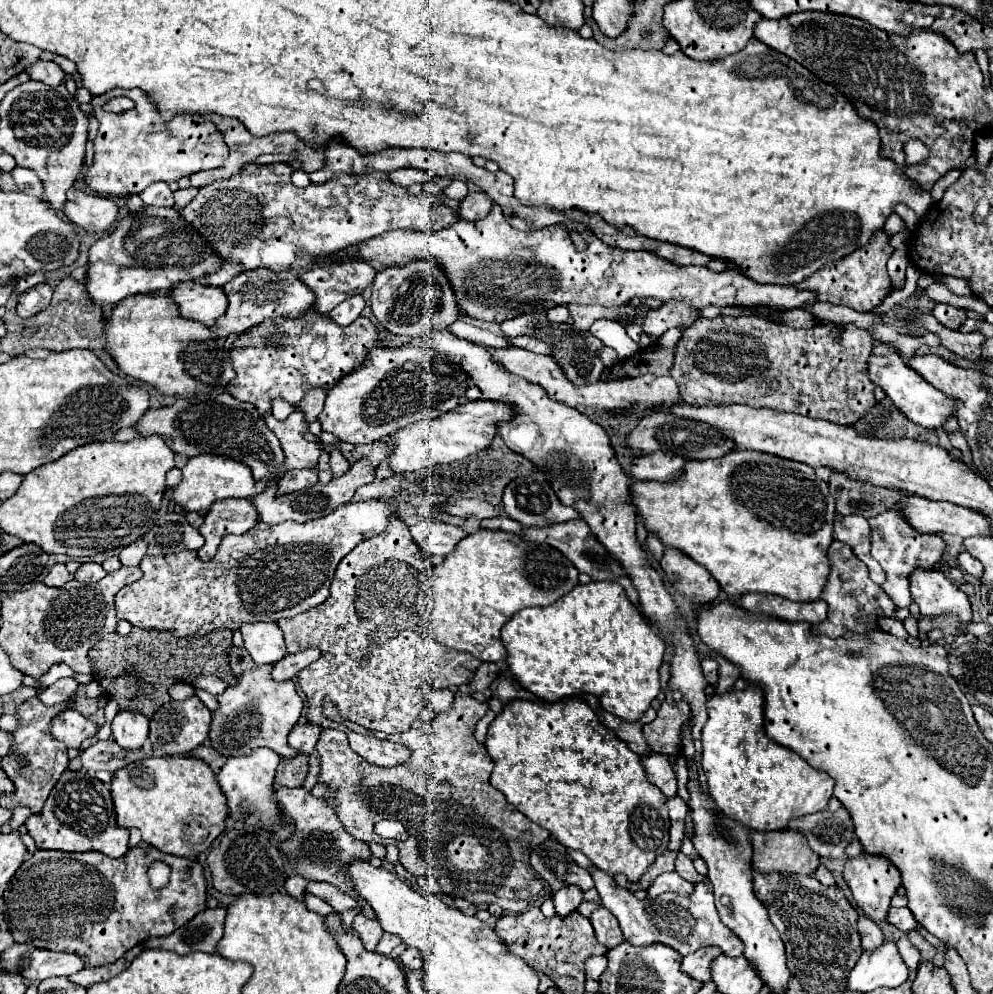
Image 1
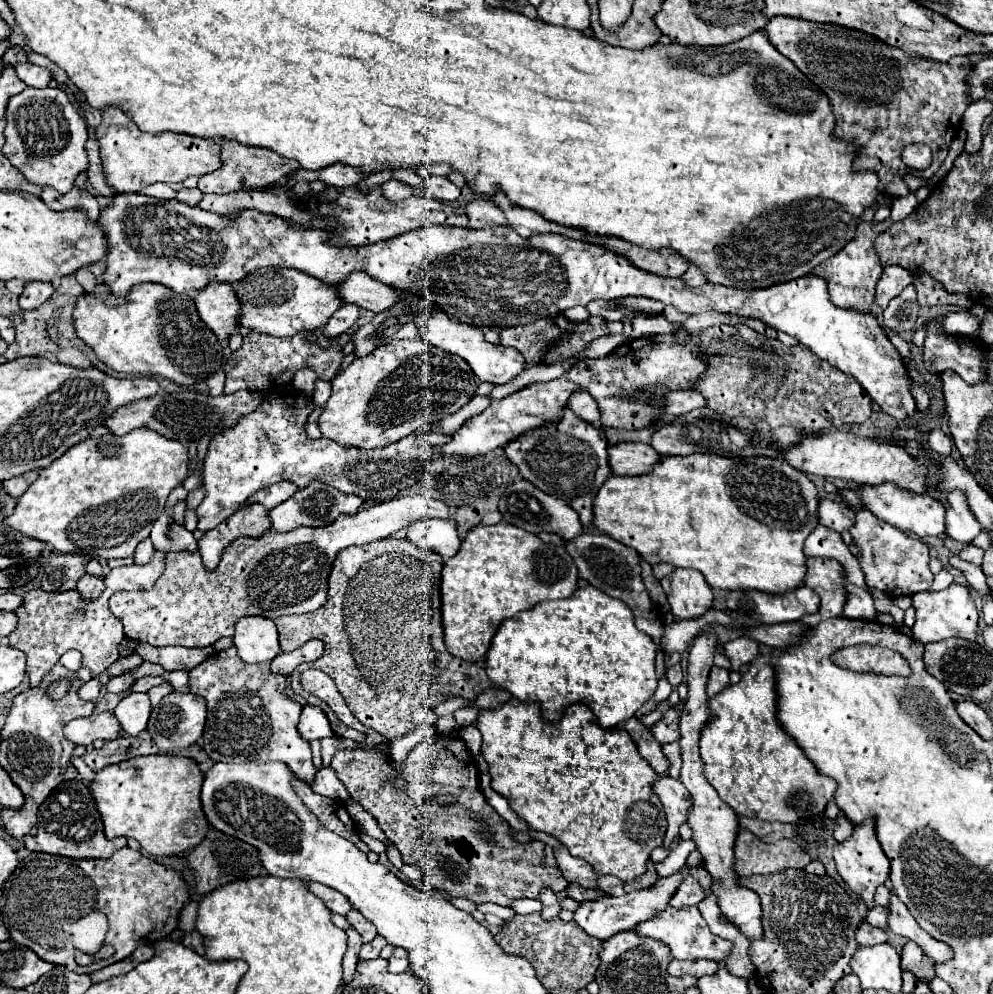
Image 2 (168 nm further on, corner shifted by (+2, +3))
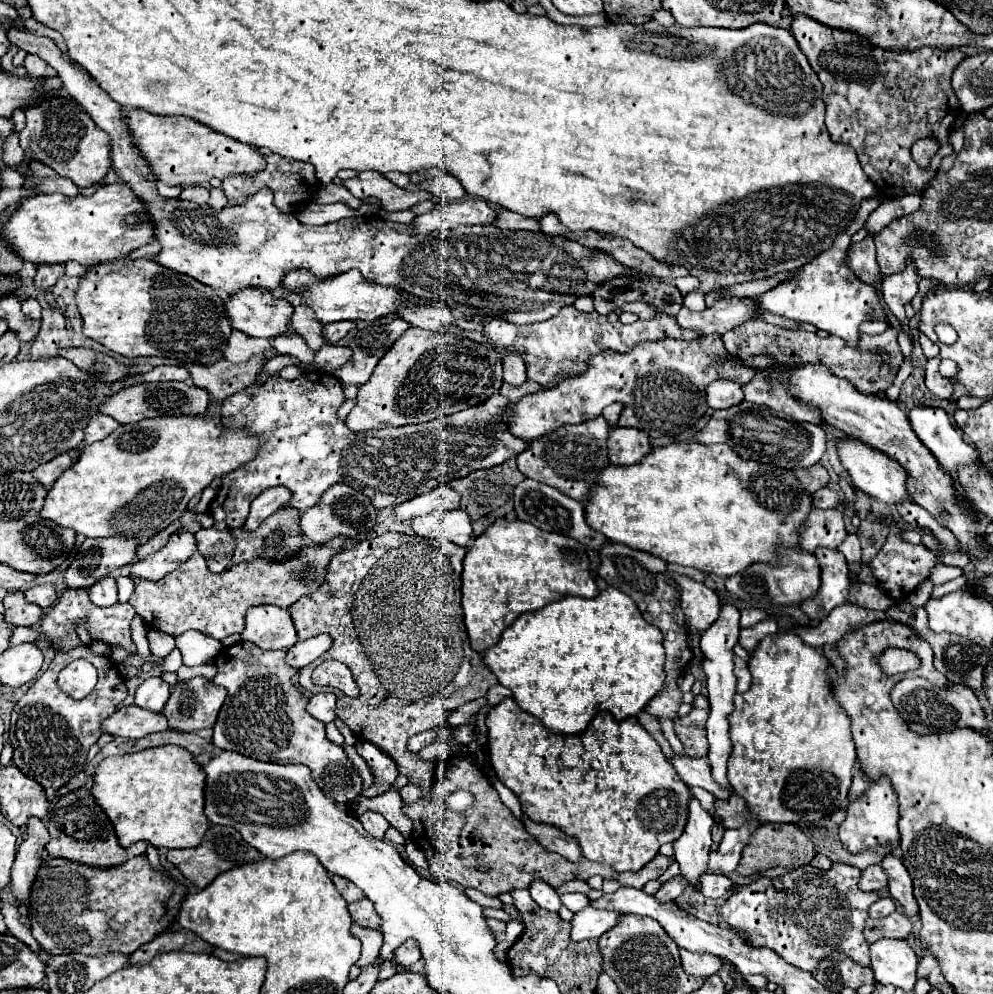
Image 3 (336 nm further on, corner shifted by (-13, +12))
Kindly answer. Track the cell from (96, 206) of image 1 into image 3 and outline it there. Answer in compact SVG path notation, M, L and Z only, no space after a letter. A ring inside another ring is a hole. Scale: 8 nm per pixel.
M29 160L27 166L33 172L31 176L25 178L25 188L27 190L37 190L39 194L61 192L61 194L65 194L69 198L73 198L73 196L79 194L79 188L75 188L75 184L71 184L71 180L61 178L53 168L45 166L43 162Z

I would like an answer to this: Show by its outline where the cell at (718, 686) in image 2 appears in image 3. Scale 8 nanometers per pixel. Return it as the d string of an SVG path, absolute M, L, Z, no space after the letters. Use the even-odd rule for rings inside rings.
M735 656L735 678L737 678L737 692L747 692L749 684L751 684L751 674L747 668L747 662L741 660L739 656Z

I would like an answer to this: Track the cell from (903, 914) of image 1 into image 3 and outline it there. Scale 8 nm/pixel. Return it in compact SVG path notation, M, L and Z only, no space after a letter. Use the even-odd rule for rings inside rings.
M879 898L871 908L869 908L869 916L871 918L883 918L887 914L891 914L895 910L895 902L891 898Z

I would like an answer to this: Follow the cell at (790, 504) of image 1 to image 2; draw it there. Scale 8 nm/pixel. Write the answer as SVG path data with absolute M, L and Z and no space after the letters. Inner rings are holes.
M712 453L664 457L652 475L610 477L594 501L594 527L600 533L636 549L650 565L666 561L674 567L700 571L712 589L758 589L782 595L804 585L804 541L820 525L818 487L806 473L780 457L730 459Z

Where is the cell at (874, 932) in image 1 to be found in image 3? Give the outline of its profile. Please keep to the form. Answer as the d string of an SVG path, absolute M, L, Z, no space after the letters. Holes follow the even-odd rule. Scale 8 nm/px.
M895 910L885 918L867 920L863 928L863 936L869 944L873 944L875 940L881 938L907 938L911 934L911 928L913 928L911 920L903 912Z

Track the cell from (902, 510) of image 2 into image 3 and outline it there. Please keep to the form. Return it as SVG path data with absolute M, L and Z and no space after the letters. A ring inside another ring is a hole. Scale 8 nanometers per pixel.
M841 438L837 440L837 454L839 460L843 464L843 468L849 472L853 486L857 486L859 490L863 490L865 494L869 494L875 500L881 500L885 504L899 504L903 500L911 500L909 492L907 492L907 474L903 472L901 464L891 460L887 454L855 440L855 438Z

